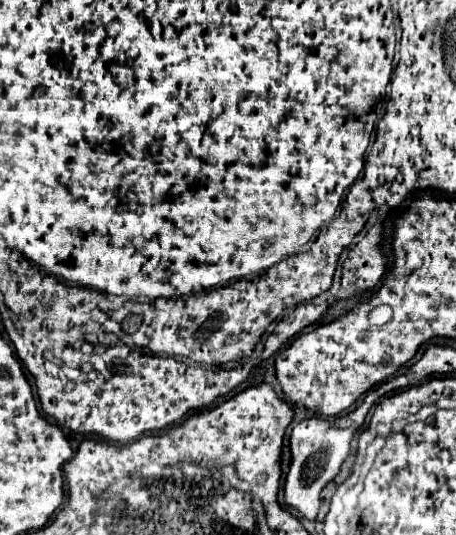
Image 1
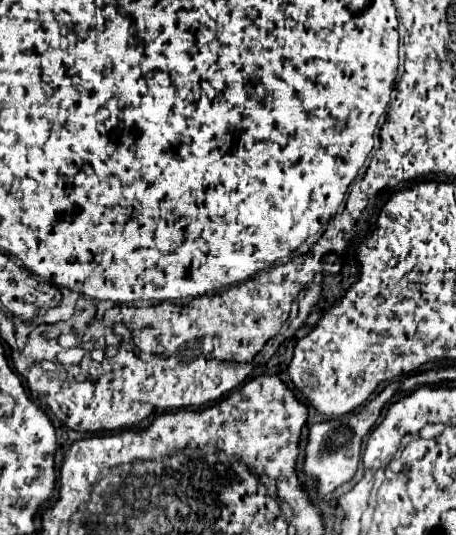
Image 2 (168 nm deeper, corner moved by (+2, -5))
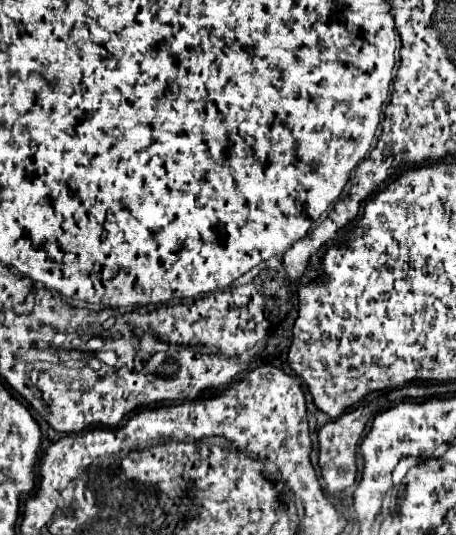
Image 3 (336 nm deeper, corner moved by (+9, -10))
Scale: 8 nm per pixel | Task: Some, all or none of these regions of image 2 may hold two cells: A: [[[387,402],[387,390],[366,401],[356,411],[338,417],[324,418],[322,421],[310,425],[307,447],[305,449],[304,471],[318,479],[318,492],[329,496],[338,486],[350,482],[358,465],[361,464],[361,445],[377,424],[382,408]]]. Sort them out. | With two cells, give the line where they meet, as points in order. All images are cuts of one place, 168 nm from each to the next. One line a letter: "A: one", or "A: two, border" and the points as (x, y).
A: one

